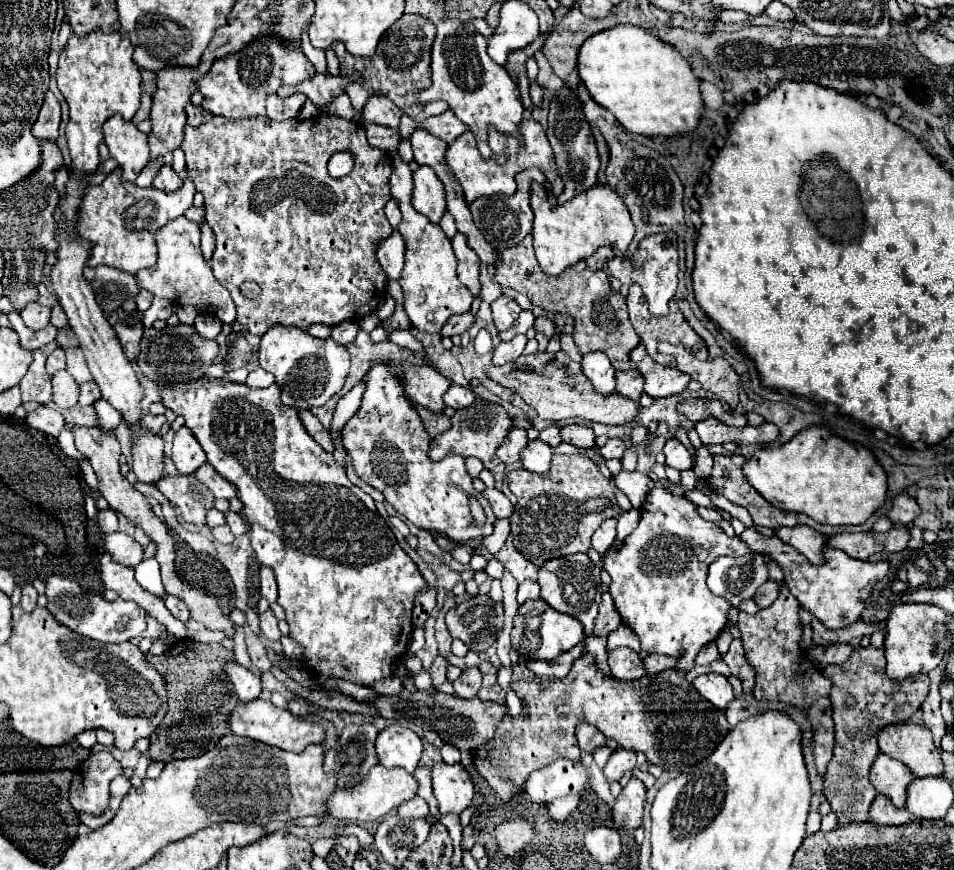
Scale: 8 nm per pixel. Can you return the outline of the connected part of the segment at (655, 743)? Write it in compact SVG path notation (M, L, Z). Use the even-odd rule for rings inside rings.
M583 653L575 659L563 679L529 677L515 681L511 687L527 709L521 709L517 719L505 713L497 725L495 737L489 739L485 747L473 751L477 773L503 803L515 803L515 797L523 793L533 771L561 757L571 761L581 759L575 741L575 727L581 721L597 727L605 737L615 739L619 747L645 753L651 765L659 765L665 771L683 771L715 751L727 735L727 721L733 727L751 715L765 713L769 707L787 709L783 703L761 703L753 695L741 695L723 715L723 711L709 705L709 701L693 689L685 673L667 669L657 675L643 675L635 681L615 681L599 671L591 653Z

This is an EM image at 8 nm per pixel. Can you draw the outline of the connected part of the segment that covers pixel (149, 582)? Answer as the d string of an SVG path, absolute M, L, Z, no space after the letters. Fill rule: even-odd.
M155 558L143 559L137 567L135 567L135 577L137 581L153 595L163 597L163 583L161 583L161 571Z

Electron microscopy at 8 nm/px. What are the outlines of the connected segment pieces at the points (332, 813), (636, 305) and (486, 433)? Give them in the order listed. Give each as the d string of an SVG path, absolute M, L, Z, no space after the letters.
M375 765L369 769L369 773L353 787L335 787L333 795L329 797L327 805L327 817L337 821L377 821L385 817L393 807L399 807L401 803L413 799L417 795L417 781L413 775L405 773L405 769L385 769L383 765Z
M631 285L631 287L629 287L629 295L627 295L627 307L629 307L631 325L633 325L633 329L637 331L637 335L641 337L641 343L645 345L647 353L649 353L651 357L655 357L661 365L673 365L675 359L673 359L671 355L665 355L665 353L659 353L659 351L657 351L659 341L665 341L665 343L671 343L671 345L679 345L679 343L681 343L681 345L685 345L687 349L699 349L699 347L703 347L703 339L689 327L689 323L685 321L683 313L679 311L679 307L677 307L677 303L675 303L673 299L667 303L667 307L669 307L669 313L667 313L667 315L651 315L651 313L647 311L647 301L645 301L645 297L643 297L641 287L639 287L639 285Z
M475 401L465 409L457 409L455 415L451 417L451 427L445 433L433 437L433 441L429 443L429 459L441 461L445 455L455 453L461 457L477 457L485 463L493 457L497 445L501 445L505 433L509 433L511 427L513 427L511 415L501 405L491 401Z

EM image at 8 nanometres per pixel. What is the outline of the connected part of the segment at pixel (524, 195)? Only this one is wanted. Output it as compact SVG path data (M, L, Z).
M529 167L521 173L515 175L517 181L517 193L507 197L507 195L491 195L491 197L477 197L473 203L469 203L469 211L473 215L473 221L477 229L485 235L491 247L495 249L507 249L517 245L525 235L531 233L531 223L533 223L533 211L529 207L529 195L531 195L531 181L545 183L545 175L537 167Z

